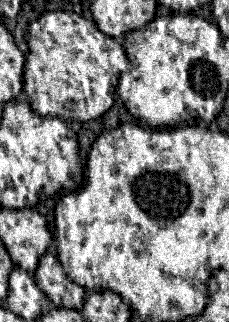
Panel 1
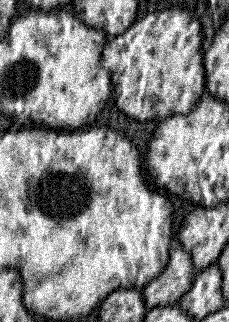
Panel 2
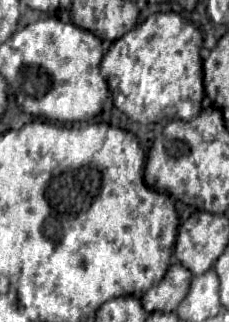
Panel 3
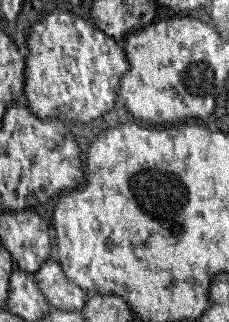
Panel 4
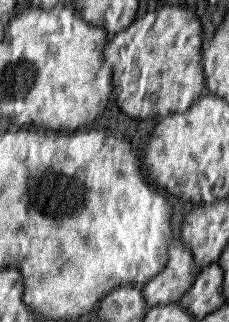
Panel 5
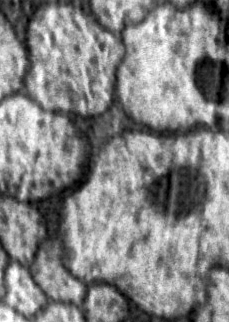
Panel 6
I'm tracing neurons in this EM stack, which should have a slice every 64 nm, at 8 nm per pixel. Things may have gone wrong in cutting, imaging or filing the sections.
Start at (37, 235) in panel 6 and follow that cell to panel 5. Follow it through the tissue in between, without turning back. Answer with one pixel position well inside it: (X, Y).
(207, 229)

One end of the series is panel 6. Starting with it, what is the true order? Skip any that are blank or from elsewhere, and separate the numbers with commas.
6, 5, 2, 1, 4, 3

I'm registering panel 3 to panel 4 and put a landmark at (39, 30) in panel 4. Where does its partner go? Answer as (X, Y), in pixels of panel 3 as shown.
(189, 30)

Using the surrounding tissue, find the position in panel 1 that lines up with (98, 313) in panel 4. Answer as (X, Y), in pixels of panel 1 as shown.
(98, 313)

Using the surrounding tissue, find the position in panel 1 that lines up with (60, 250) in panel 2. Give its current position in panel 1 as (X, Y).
(168, 250)

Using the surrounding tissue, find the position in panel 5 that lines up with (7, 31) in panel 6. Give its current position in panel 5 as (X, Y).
(221, 31)

